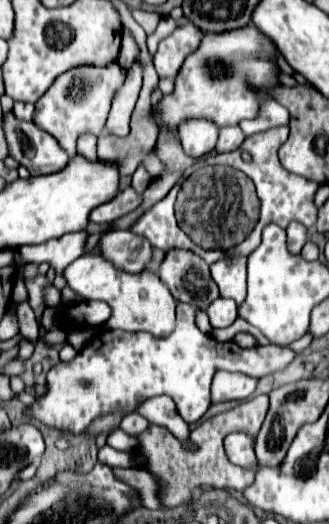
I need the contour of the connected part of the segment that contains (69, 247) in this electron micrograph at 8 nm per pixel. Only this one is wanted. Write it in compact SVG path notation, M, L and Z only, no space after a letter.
M78 231L78 233L66 233L58 239L50 239L50 241L40 243L40 245L22 245L18 249L18 255L22 261L46 261L46 263L50 263L50 267L54 267L54 271L56 271L54 287L58 291L62 291L66 287L64 269L74 259L84 255L86 235L88 235L86 231Z

